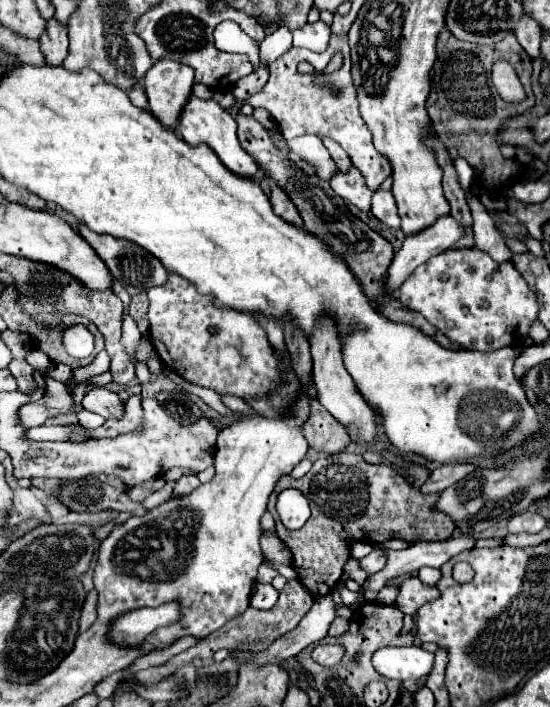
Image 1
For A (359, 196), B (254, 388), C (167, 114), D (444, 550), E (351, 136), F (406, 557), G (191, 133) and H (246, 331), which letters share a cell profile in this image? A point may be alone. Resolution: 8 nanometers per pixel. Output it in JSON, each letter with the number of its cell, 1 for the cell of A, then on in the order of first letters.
{"A":1,"B":2,"C":3,"D":4,"E":5,"F":4,"G":6,"H":2}

